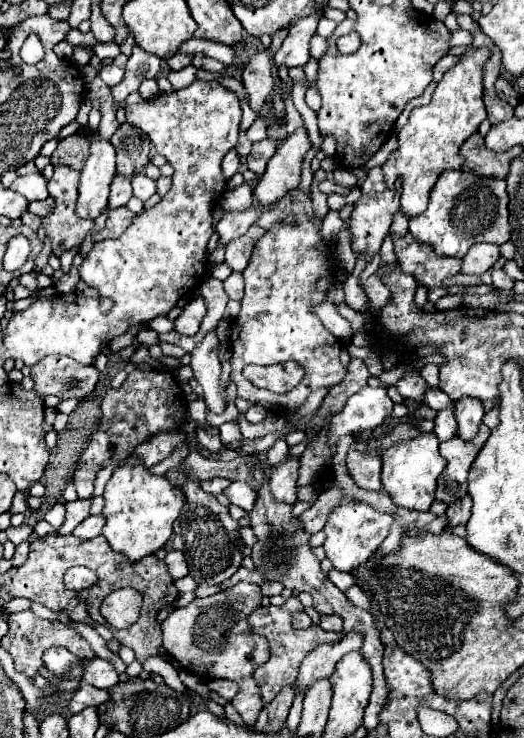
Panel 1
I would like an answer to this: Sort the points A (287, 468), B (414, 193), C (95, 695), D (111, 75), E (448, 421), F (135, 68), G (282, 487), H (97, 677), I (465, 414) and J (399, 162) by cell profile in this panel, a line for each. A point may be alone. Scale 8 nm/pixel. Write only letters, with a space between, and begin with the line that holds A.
A G
B J
C
D
E
F
H
I

